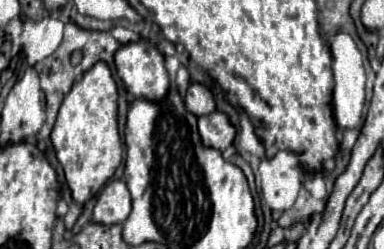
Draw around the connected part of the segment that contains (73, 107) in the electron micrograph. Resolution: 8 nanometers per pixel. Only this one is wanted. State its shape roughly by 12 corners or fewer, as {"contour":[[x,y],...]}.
{"contour":[[96,62],[66,94],[52,144],[74,202],[122,162],[118,90]]}

